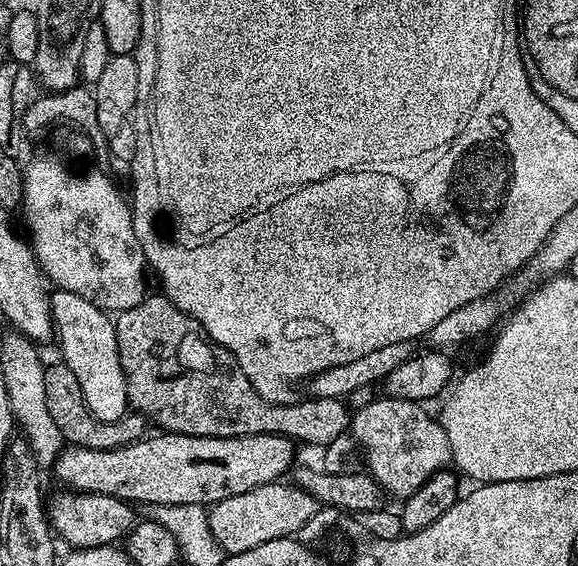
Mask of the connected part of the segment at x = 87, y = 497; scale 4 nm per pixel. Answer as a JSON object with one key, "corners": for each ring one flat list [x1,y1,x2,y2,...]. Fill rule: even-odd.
{"corners":[[62,492,46,502,48,525,57,535,69,542,69,547,77,550,98,548,119,543,138,521,133,507,127,501,112,495]]}

